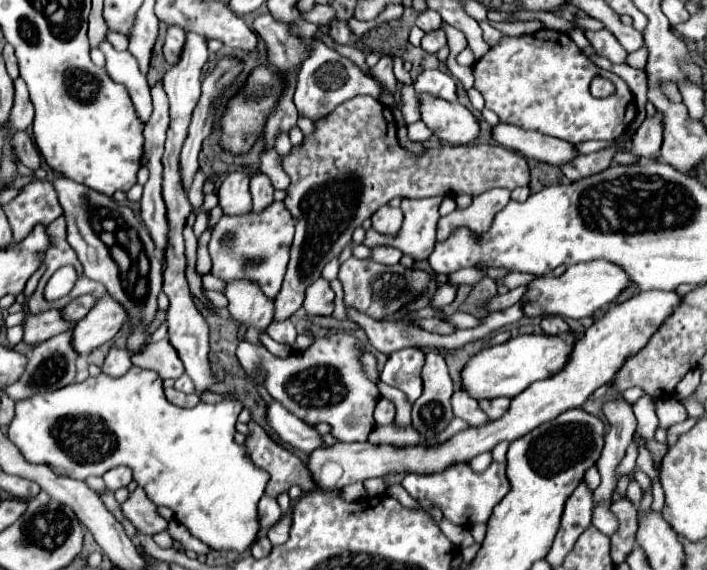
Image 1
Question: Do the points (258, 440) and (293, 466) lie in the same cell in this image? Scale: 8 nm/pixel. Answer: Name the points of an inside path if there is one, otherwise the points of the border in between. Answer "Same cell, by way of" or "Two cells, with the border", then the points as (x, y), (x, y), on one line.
Same cell, by way of (286, 468)

